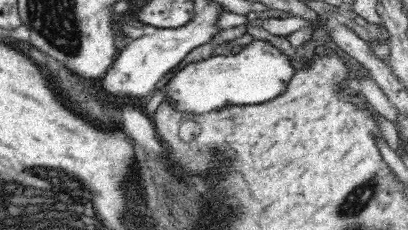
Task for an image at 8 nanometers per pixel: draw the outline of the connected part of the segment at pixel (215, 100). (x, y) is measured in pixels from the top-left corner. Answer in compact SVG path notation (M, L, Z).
M255 39L238 54L217 54L206 59L191 62L175 72L168 82L160 89L164 94L162 103L168 103L172 109L180 113L200 114L209 113L218 108L224 108L228 104L262 104L286 90L286 84L290 82L291 76L295 73L288 56L282 54L268 41Z

